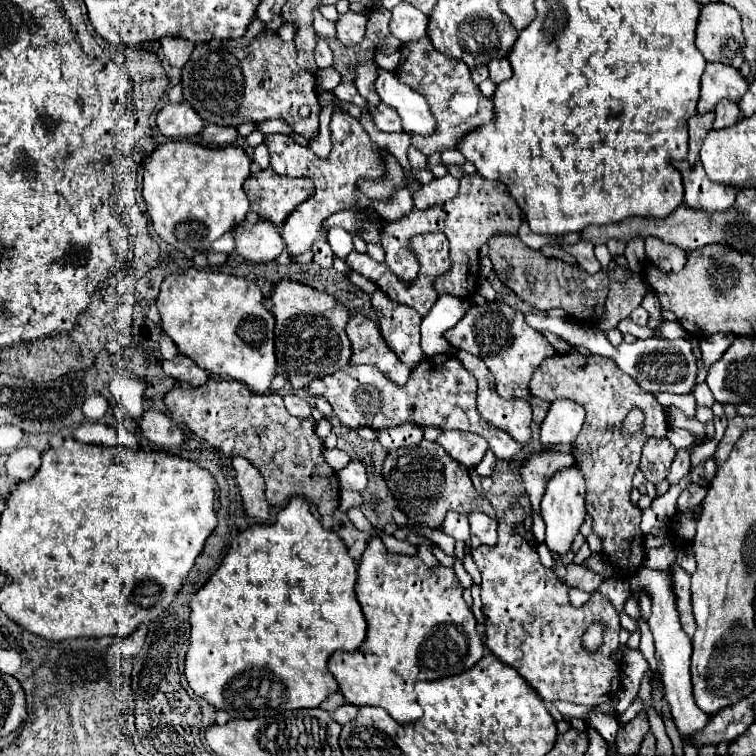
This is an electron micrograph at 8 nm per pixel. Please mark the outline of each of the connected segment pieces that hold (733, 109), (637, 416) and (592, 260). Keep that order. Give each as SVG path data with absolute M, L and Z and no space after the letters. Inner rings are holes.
M722 99L716 107L716 121L714 121L714 127L716 129L722 129L722 127L730 127L734 123L738 123L740 119L744 119L742 111L738 109L736 103L728 101L728 99Z
M632 409L630 415L628 415L626 421L624 421L624 431L626 431L626 433L634 433L634 431L638 431L640 427L642 427L642 411L640 411L640 409Z
M580 241L580 243L576 243L576 245L564 247L564 251L568 251L572 257L576 257L578 265L580 265L584 271L588 271L588 273L598 273L598 271L602 271L602 265L600 265L598 259L594 257L594 247L592 247L590 243Z

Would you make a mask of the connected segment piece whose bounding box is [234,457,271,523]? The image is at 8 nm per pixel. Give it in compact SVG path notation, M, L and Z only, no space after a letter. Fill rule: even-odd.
M234 457L234 471L245 512L252 518L268 523L271 518L270 506L266 501L266 487L260 471L244 457Z

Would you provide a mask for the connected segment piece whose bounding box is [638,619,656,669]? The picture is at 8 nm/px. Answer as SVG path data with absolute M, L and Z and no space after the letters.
M644 619L638 621L640 623L640 651L642 655L650 661L650 667L656 669L656 657L654 657L654 643L652 643L652 633L648 629L648 623Z

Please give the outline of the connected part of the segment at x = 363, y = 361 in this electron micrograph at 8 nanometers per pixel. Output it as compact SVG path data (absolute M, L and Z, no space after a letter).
M352 315L346 333L352 341L352 365L374 365L392 379L396 385L404 385L410 377L410 369L386 347L386 341L382 339L378 325L370 321L364 315Z

